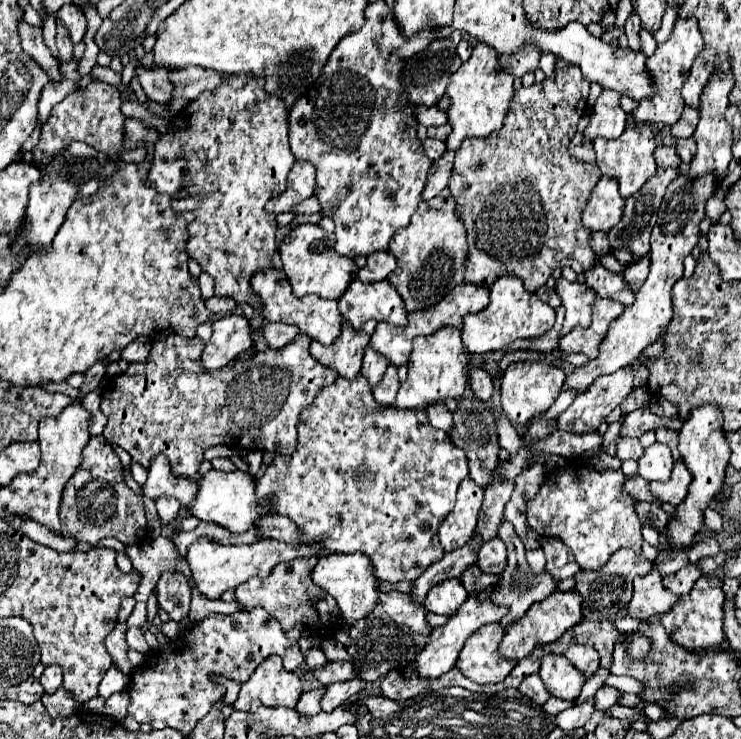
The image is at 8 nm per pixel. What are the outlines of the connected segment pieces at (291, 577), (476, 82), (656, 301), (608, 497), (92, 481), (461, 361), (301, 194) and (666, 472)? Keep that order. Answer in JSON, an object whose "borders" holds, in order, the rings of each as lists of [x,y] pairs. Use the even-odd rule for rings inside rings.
{"borders":[[[[293,559],[289,563],[279,563],[269,573],[269,577],[265,577],[265,579],[253,577],[253,579],[241,583],[241,587],[235,589],[235,603],[241,603],[243,611],[263,607],[281,623],[283,631],[289,631],[295,625],[301,625],[303,629],[309,631],[311,637],[335,635],[335,631],[343,627],[343,619],[341,619],[337,601],[331,595],[325,595],[325,591],[321,591],[321,587],[317,587],[313,583],[313,579],[309,579],[317,561],[319,559]]],[[[479,43],[473,49],[473,55],[469,61],[465,61],[459,71],[453,75],[447,95],[451,99],[451,105],[447,109],[449,125],[453,127],[447,141],[445,151],[459,151],[461,143],[469,137],[489,137],[491,133],[499,131],[503,127],[503,119],[509,111],[509,103],[515,95],[513,89],[513,75],[497,73],[497,51],[485,43]]],[[[679,175],[671,181],[667,187],[665,199],[661,201],[661,211],[657,219],[657,227],[653,227],[651,233],[651,273],[643,287],[637,291],[635,303],[631,307],[625,307],[625,311],[613,319],[607,337],[601,343],[599,357],[589,361],[583,367],[577,367],[565,381],[563,389],[573,387],[579,393],[583,393],[595,377],[615,373],[617,369],[629,365],[635,357],[643,353],[645,347],[653,343],[669,323],[673,311],[671,311],[671,287],[677,279],[683,277],[683,259],[693,251],[697,239],[699,239],[699,223],[705,217],[705,201],[713,195],[715,181],[713,175],[703,175],[699,179],[691,179],[689,175]]],[[[569,463],[565,471],[555,471],[559,475],[549,475],[541,485],[539,493],[527,503],[527,523],[541,537],[557,537],[561,539],[581,569],[597,571],[617,549],[627,547],[641,553],[643,537],[641,537],[641,521],[635,513],[635,499],[623,491],[625,475],[623,471],[595,471],[583,463]]],[[[91,437],[83,449],[81,467],[65,485],[61,507],[61,511],[65,511],[65,507],[69,507],[67,511],[75,511],[75,539],[79,543],[97,545],[105,537],[115,537],[123,545],[135,545],[147,537],[143,501],[127,487],[123,479],[123,465],[111,443],[103,437]]],[[[441,327],[429,337],[417,337],[413,341],[411,359],[407,363],[407,381],[399,387],[397,407],[429,407],[443,399],[461,399],[467,387],[467,351],[461,343],[461,331],[457,327]]],[[[295,163],[289,179],[287,179],[287,189],[285,193],[281,193],[277,199],[267,203],[267,211],[269,213],[283,213],[283,211],[293,211],[293,207],[297,203],[301,203],[303,199],[307,199],[309,195],[313,195],[315,191],[315,167],[311,163]]],[[[653,443],[649,445],[641,459],[637,461],[639,465],[639,475],[647,481],[667,481],[669,475],[671,475],[671,469],[673,469],[673,457],[671,457],[671,451],[669,447],[661,445],[661,443]]]]}

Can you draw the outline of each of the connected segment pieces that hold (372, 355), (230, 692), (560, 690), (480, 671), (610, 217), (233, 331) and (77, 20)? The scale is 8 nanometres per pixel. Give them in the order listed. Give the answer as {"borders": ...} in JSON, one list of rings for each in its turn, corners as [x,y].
{"borders":[[[[371,347],[365,349],[365,357],[363,357],[363,367],[361,367],[361,375],[369,381],[369,387],[377,387],[377,383],[383,379],[383,373],[387,369],[387,359],[383,355],[379,355],[377,351],[373,351]]],[[[211,674],[210,679],[227,687],[226,696],[224,696],[223,705],[233,705],[238,697],[240,685],[223,676]]],[[[549,653],[543,657],[539,675],[541,675],[545,687],[549,689],[549,693],[553,697],[565,699],[565,701],[577,699],[577,695],[585,683],[583,673],[579,673],[567,661],[565,655],[555,655],[555,653]]],[[[499,623],[483,625],[475,631],[457,659],[457,669],[475,683],[499,683],[503,681],[515,661],[507,661],[499,655],[499,643],[503,639],[503,627]]],[[[601,177],[589,195],[583,211],[583,225],[591,231],[609,231],[623,213],[625,199],[619,195],[619,183],[611,177]]],[[[225,315],[213,323],[213,335],[203,349],[201,363],[207,371],[221,369],[253,345],[249,321],[243,315]]],[[[71,3],[71,5],[63,5],[63,7],[55,13],[55,19],[69,29],[69,35],[71,35],[71,41],[73,41],[73,43],[79,43],[79,41],[83,39],[85,29],[87,29],[85,15],[83,15],[83,11],[79,11],[73,3]]]]}

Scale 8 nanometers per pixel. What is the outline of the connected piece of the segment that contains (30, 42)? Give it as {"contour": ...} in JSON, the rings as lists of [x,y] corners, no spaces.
{"contour":[[[21,19],[17,27],[19,27],[19,37],[21,37],[23,51],[27,55],[31,55],[43,69],[47,69],[47,75],[49,75],[51,81],[59,81],[61,79],[61,75],[59,75],[59,63],[51,55],[49,47],[45,45],[43,35],[41,35],[41,29],[29,25],[25,19]]]}

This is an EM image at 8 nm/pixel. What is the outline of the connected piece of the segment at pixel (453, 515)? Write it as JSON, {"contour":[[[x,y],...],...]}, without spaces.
{"contour":[[[463,479],[459,483],[455,509],[445,517],[445,521],[439,527],[439,541],[445,551],[459,549],[471,539],[477,527],[481,503],[483,503],[483,489],[477,487],[473,479]]]}

